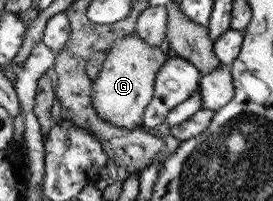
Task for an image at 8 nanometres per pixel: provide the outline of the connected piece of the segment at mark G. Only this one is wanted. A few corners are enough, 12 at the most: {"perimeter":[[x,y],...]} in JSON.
{"perimeter":[[128,34],[92,81],[92,107],[136,131],[170,52]]}

